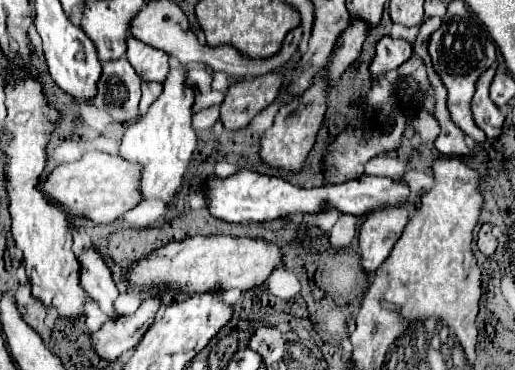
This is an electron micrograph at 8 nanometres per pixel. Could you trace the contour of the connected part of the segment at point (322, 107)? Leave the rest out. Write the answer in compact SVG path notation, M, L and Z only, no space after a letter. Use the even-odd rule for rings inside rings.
M316 76L314 78L314 86L310 90L306 90L306 94L302 94L302 98L292 98L290 102L282 104L272 128L268 128L264 132L264 136L260 138L260 158L266 166L276 168L276 170L288 170L288 172L300 172L308 152L314 146L316 134L322 126L322 118L326 112L326 78Z

